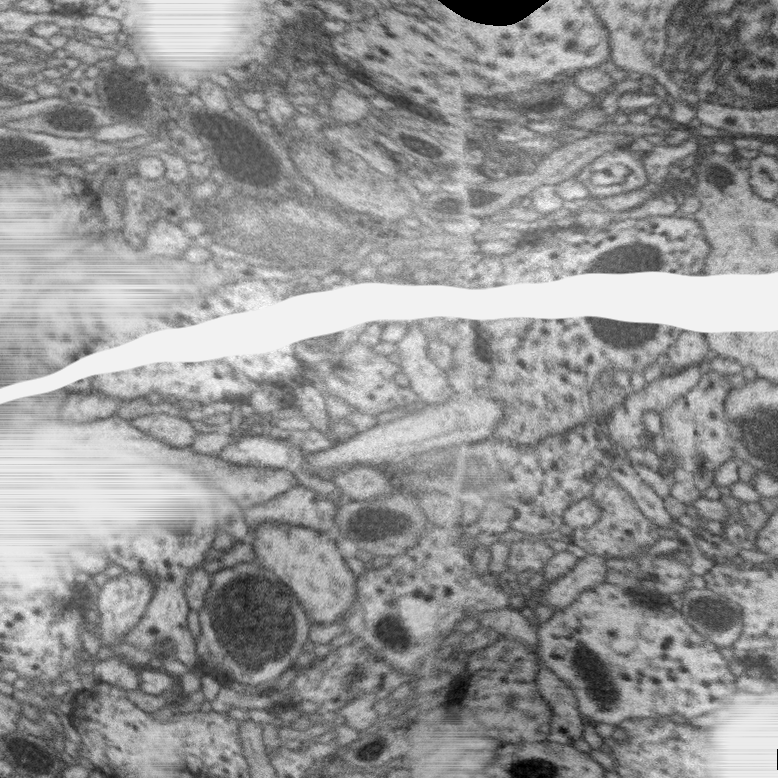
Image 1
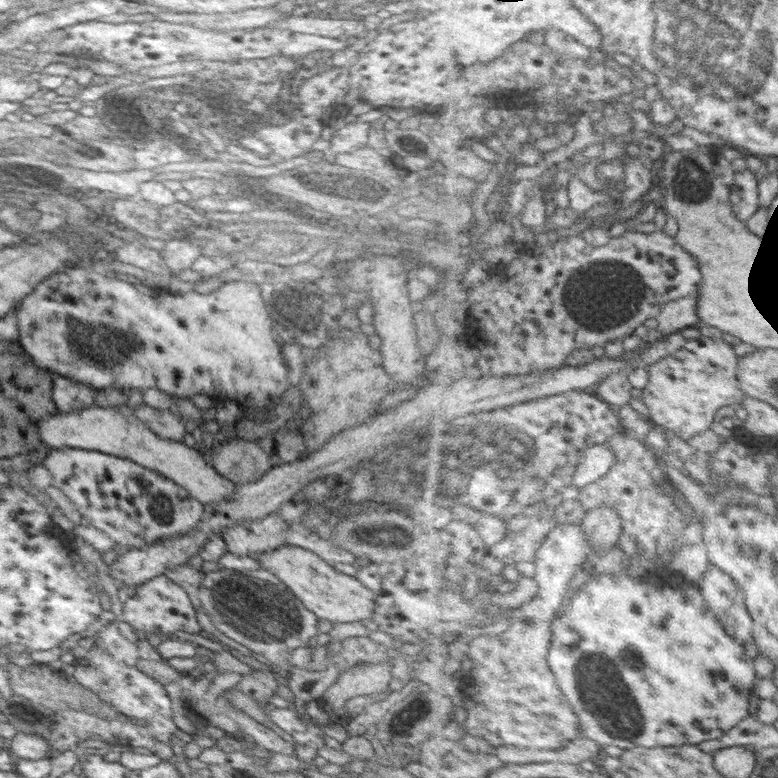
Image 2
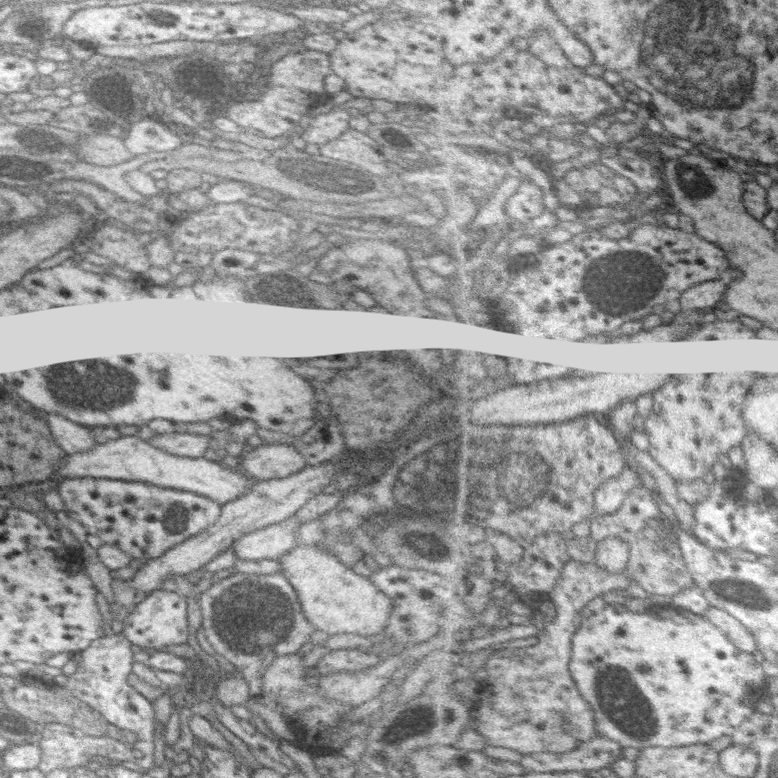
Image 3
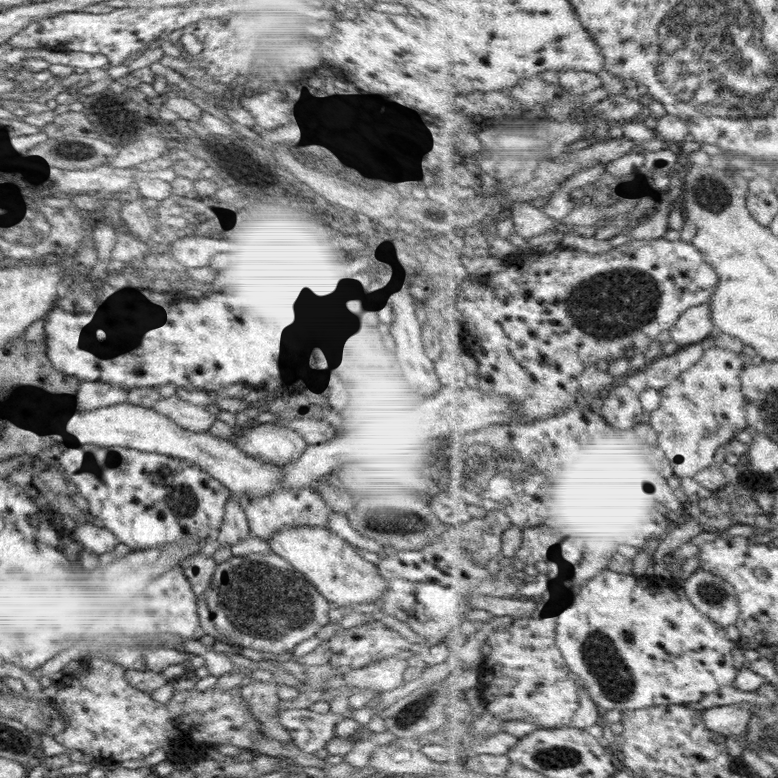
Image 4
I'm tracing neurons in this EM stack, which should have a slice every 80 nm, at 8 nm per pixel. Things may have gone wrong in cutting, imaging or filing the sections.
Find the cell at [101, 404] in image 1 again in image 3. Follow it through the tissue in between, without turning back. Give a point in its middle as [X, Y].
[72, 438]

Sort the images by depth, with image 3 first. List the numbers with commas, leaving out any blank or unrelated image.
3, 2, 4, 1

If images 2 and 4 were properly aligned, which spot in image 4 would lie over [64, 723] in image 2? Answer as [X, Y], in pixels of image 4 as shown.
[44, 743]

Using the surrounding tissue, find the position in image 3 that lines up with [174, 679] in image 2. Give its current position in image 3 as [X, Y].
[157, 693]

